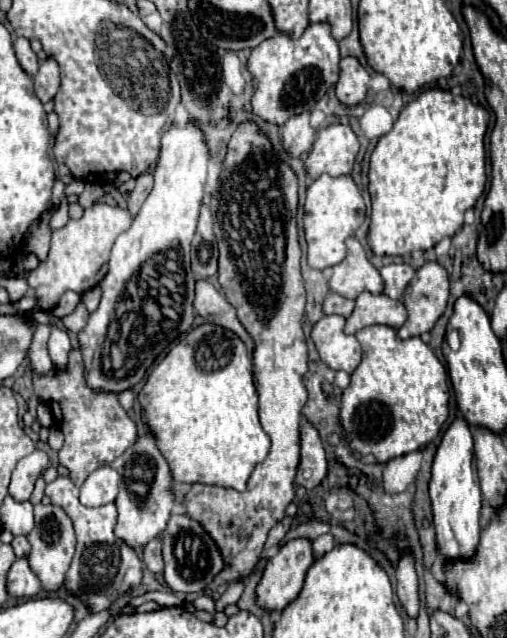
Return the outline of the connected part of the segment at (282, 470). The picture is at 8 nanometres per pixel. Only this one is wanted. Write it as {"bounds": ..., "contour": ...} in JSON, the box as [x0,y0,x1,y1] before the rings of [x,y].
{"bounds":[183,122,307,590],"contour":[[[243,122],[229,140],[229,150],[209,208],[215,216],[215,238],[219,242],[219,284],[227,300],[237,308],[241,324],[255,340],[253,366],[259,392],[259,416],[265,432],[271,438],[269,454],[261,464],[255,466],[245,492],[223,490],[221,486],[209,484],[193,484],[183,498],[187,516],[197,520],[211,534],[211,538],[217,542],[223,554],[225,570],[209,586],[211,590],[219,590],[225,582],[235,582],[239,578],[249,576],[255,570],[269,530],[283,520],[285,508],[291,504],[295,496],[295,472],[299,464],[299,422],[301,422],[301,408],[307,402],[307,390],[301,380],[303,374],[307,372],[307,342],[301,328],[301,318],[305,312],[305,288],[299,272],[301,248],[297,242],[297,220],[295,220],[297,178],[293,170],[277,158],[277,154],[271,148],[271,142],[259,132],[259,128],[253,122]]]}

